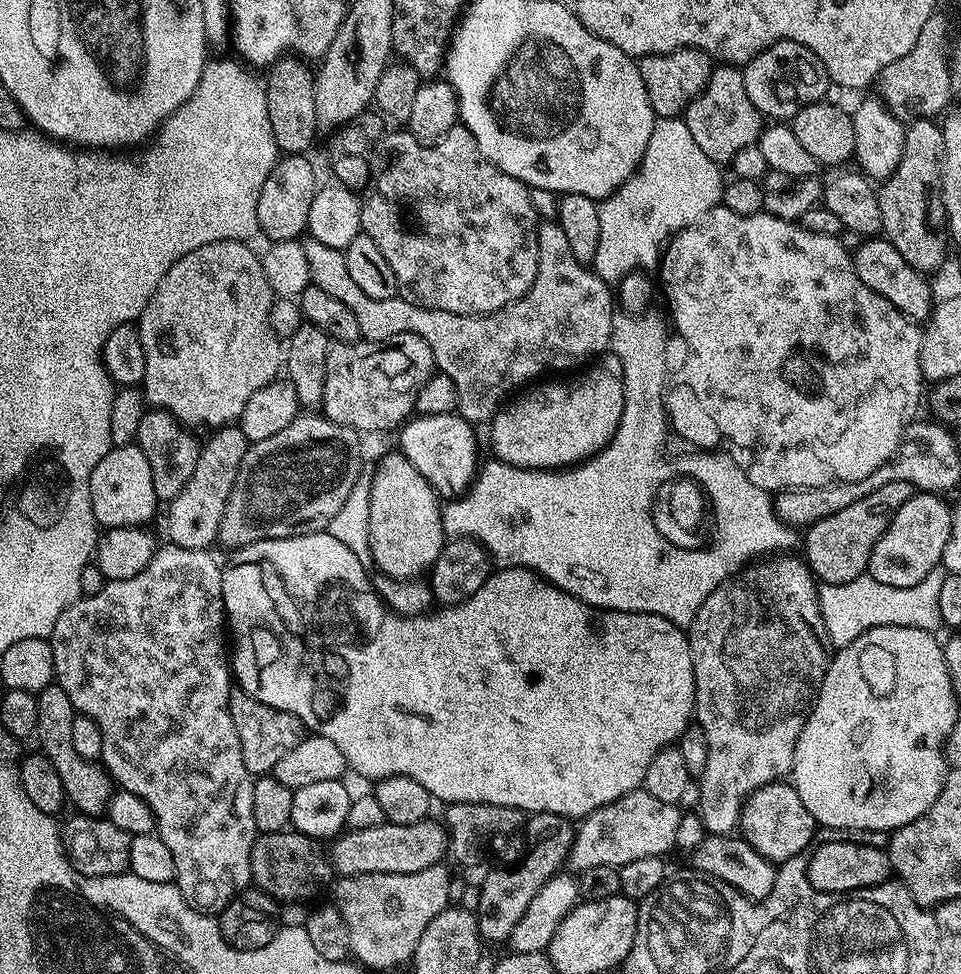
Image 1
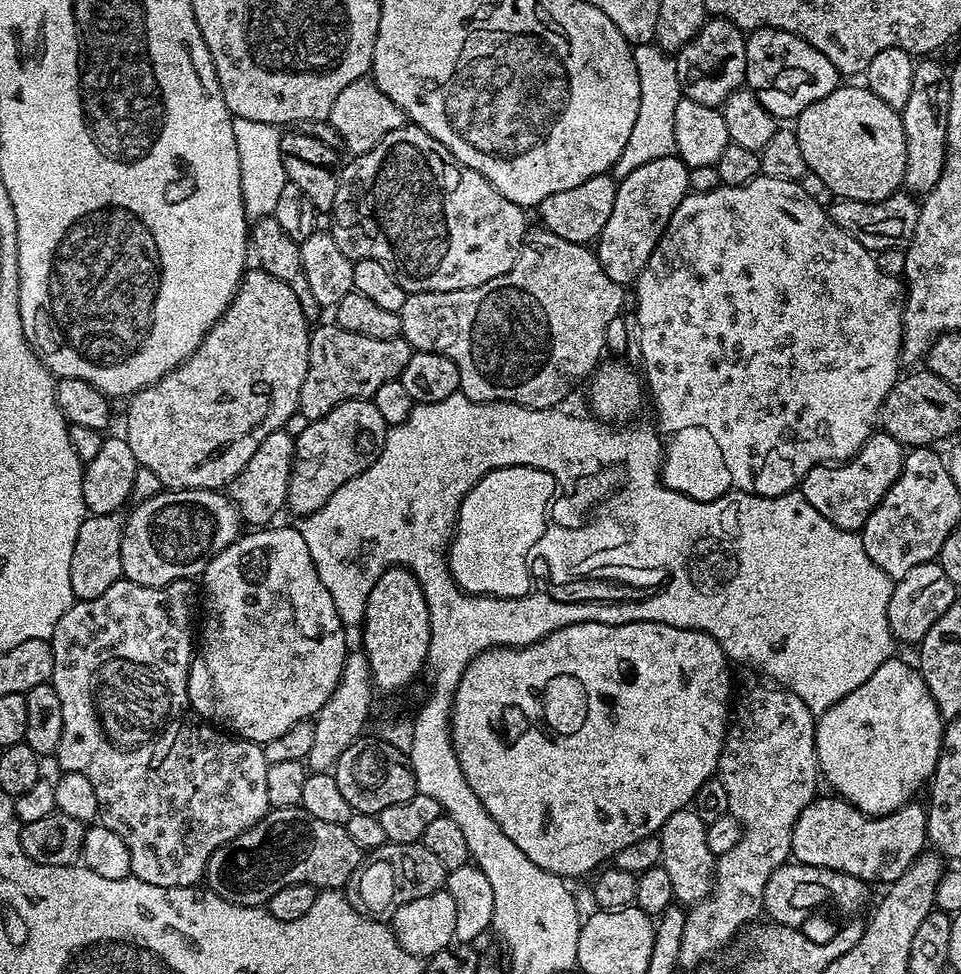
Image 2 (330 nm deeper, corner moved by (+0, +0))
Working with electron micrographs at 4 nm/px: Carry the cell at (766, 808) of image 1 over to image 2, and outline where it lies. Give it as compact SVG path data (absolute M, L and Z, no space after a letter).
M835 794L827 795L817 795L815 800L804 807L802 814L798 814L798 822L794 822L791 859L795 863L838 870L865 882L877 880L882 884L881 886L888 886L925 851L928 838L928 814L923 803L909 802L885 816L867 816L865 812L855 808L850 801L841 800Z

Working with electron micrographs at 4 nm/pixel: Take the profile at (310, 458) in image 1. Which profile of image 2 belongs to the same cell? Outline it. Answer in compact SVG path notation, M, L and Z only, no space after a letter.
M371 399L347 400L321 420L309 422L306 430L295 439L296 453L288 483L287 511L297 512L297 517L303 518L326 506L338 486L362 474L362 470L369 468L378 458L389 427Z

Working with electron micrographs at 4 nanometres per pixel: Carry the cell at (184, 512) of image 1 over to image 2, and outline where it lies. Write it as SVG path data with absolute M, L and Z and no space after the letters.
M286 431L266 434L266 439L254 450L254 458L242 466L242 470L226 486L226 495L238 510L241 521L248 526L268 526L288 502L288 483L292 473L292 459L296 453L296 441Z

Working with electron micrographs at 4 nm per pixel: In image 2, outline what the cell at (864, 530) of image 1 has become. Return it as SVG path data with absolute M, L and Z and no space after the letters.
M883 430L873 431L872 437L860 447L855 456L843 462L819 464L811 468L798 485L798 491L834 526L842 530L859 532L866 518L882 502L886 490L894 486L904 465L905 445L898 443Z

